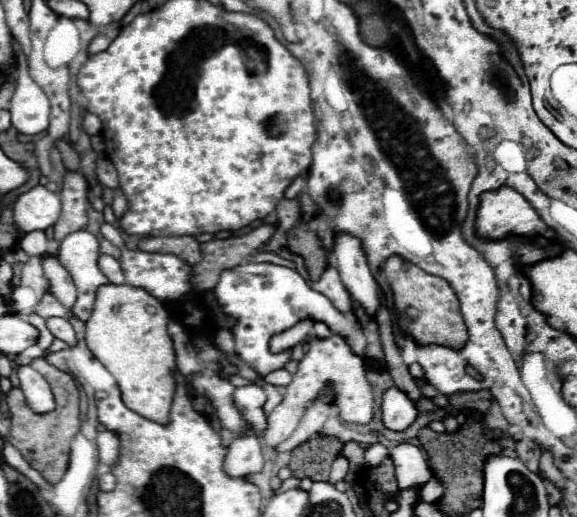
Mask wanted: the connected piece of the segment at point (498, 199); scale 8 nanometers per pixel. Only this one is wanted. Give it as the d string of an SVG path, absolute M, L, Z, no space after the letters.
M501 186L501 190L489 190L489 194L481 194L475 230L477 234L485 234L485 238L505 238L505 234L545 234L545 240L557 242L557 238L553 238L553 230L549 230L549 226L539 218L533 206L509 186Z

